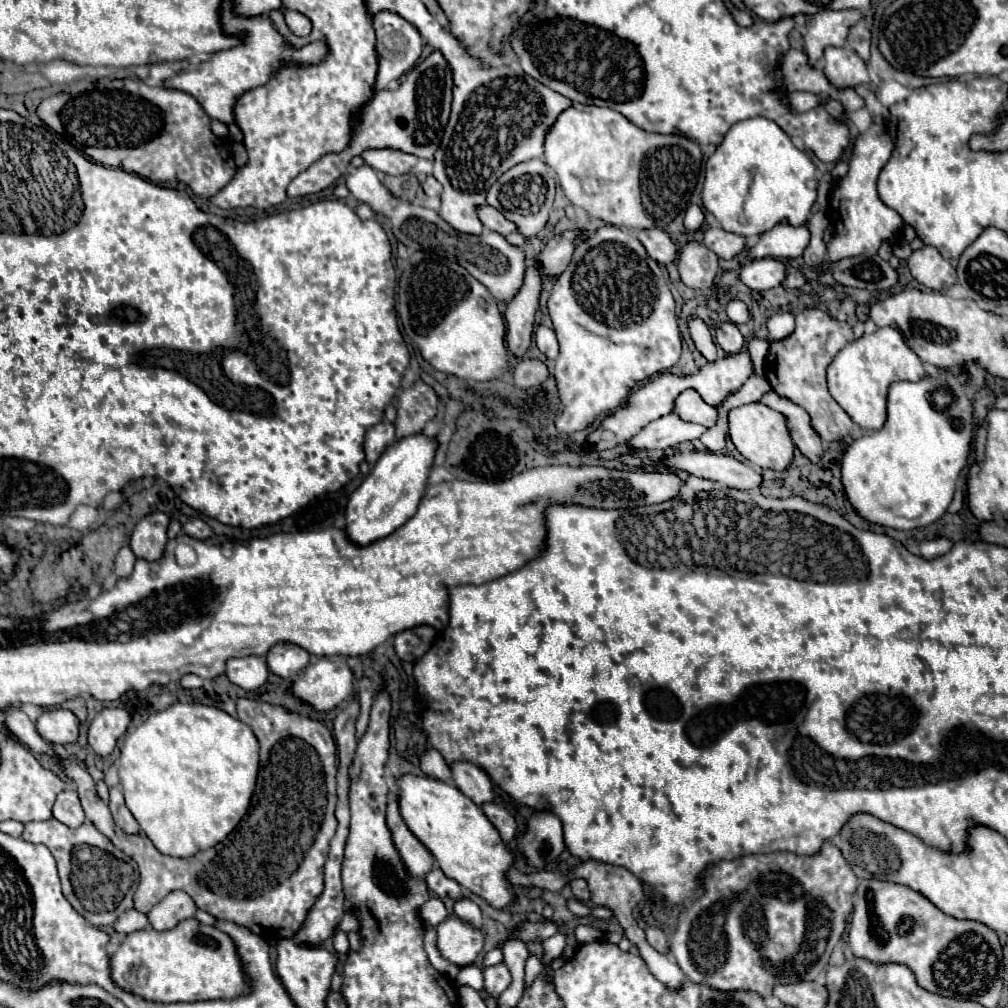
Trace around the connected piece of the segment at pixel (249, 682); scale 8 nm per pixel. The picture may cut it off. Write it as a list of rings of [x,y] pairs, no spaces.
[[[248,655],[226,663],[226,675],[232,683],[246,691],[256,691],[268,679],[268,665],[264,657]]]

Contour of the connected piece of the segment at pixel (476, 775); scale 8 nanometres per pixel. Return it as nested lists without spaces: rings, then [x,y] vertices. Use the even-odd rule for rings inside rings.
[[[454,761],[454,763],[450,763],[450,771],[452,771],[454,785],[466,797],[470,797],[476,805],[494,801],[492,783],[490,783],[488,775],[478,765],[468,763],[468,761]]]

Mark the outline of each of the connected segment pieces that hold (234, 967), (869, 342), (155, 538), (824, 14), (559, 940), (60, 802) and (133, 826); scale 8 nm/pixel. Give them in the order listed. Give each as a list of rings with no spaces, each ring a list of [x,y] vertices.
[[[184,919],[168,931],[140,929],[126,935],[118,951],[110,955],[110,977],[120,989],[154,1003],[228,999],[238,997],[240,993],[244,993],[244,989],[248,989],[248,981],[244,981],[244,971],[240,969],[240,957],[236,957],[236,947],[232,945],[232,939],[226,933],[220,933],[216,927],[200,925],[196,919]]]
[[[894,327],[878,329],[846,343],[828,365],[828,389],[836,403],[850,415],[862,429],[876,431],[886,421],[886,393],[892,381],[918,381],[926,371],[918,355],[904,343]]]
[[[162,511],[144,515],[130,537],[130,547],[136,553],[136,557],[144,557],[146,561],[160,559],[166,547],[166,529],[168,529],[170,517]]]
[[[842,9],[842,11],[820,11],[808,17],[806,35],[804,35],[804,51],[810,57],[812,65],[822,57],[824,47],[836,45],[842,47],[846,43],[846,35],[854,23],[862,19],[860,9]]]
[[[556,933],[556,935],[548,937],[548,939],[544,939],[542,945],[544,945],[544,955],[546,955],[546,959],[552,961],[552,959],[560,957],[562,951],[566,949],[566,935],[564,935],[564,933]]]
[[[66,789],[58,795],[54,803],[54,817],[68,827],[80,827],[84,823],[84,809],[80,805],[80,797],[76,789]]]
[[[120,785],[110,787],[110,811],[112,811],[112,817],[114,817],[116,825],[122,831],[126,831],[126,833],[138,833],[138,821],[128,811],[128,807],[124,803],[124,797],[122,797],[122,787]]]

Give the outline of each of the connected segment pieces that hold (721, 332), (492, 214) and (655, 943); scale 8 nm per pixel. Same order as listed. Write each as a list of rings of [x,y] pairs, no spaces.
[[[726,321],[726,323],[720,323],[716,327],[716,343],[728,355],[734,355],[734,353],[738,353],[744,347],[744,337],[742,337],[742,333],[738,331],[738,327],[734,323]]]
[[[490,205],[480,207],[478,217],[480,217],[480,221],[484,223],[484,227],[488,227],[490,231],[496,231],[496,233],[500,233],[500,235],[504,235],[504,237],[510,235],[510,233],[514,233],[514,231],[518,231],[516,223],[508,221],[498,209],[492,209]]]
[[[646,927],[646,941],[660,953],[668,953],[668,939],[666,935],[662,933],[662,929],[658,927]]]

